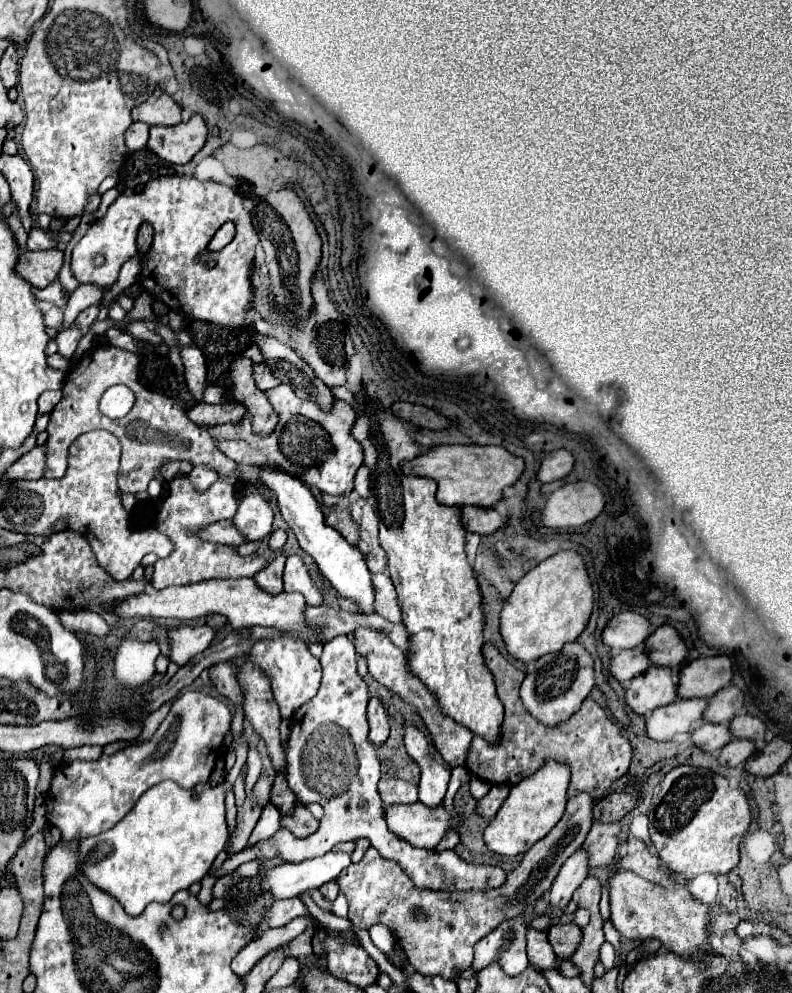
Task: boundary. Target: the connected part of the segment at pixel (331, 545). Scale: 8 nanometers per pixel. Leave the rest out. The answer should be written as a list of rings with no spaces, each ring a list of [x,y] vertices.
[[[259,468],[259,482],[275,494],[277,506],[279,506],[279,510],[283,514],[283,520],[289,524],[289,528],[297,536],[299,546],[309,556],[313,556],[315,564],[319,566],[321,574],[331,582],[331,586],[343,598],[353,600],[357,604],[359,612],[373,614],[375,612],[375,590],[373,590],[371,572],[369,572],[369,568],[365,564],[365,558],[335,528],[331,528],[331,526],[327,526],[323,522],[323,512],[321,512],[319,504],[317,504],[317,498],[313,496],[313,492],[301,480],[289,476],[285,472],[281,472],[281,470]]]

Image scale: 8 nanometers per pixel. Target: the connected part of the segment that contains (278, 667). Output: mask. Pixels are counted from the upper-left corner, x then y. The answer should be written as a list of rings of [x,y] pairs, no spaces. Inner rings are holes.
[[[293,638],[261,640],[251,650],[251,660],[271,676],[271,688],[279,704],[281,716],[289,718],[301,704],[311,700],[317,694],[321,682],[321,664],[307,650],[307,644]]]

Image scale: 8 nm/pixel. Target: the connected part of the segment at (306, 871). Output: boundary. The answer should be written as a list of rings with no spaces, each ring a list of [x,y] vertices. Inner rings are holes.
[[[329,850],[327,854],[317,858],[303,860],[299,864],[285,862],[263,874],[265,880],[261,884],[261,890],[271,890],[275,900],[293,898],[305,890],[313,890],[329,880],[335,880],[349,864],[351,854],[335,850]]]

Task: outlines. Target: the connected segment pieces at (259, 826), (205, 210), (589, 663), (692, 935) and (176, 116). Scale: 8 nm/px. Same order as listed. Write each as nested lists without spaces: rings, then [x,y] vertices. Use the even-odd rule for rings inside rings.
[[[271,803],[267,804],[262,811],[259,821],[253,829],[251,836],[249,837],[247,848],[253,846],[255,842],[272,837],[281,828],[280,818],[281,815],[277,808],[275,808]]]
[[[159,176],[149,180],[141,194],[119,194],[107,208],[105,216],[95,220],[85,236],[75,244],[71,252],[71,272],[83,284],[111,286],[123,262],[139,255],[141,271],[139,283],[149,294],[159,298],[169,309],[178,309],[189,320],[205,320],[225,328],[243,326],[243,316],[251,308],[251,262],[255,256],[255,244],[259,242],[251,216],[243,206],[241,196],[225,184],[207,180],[201,182],[195,176]],[[195,180],[195,188],[185,190]],[[227,220],[233,220],[237,234],[229,246],[219,252],[207,252],[207,244]],[[143,222],[151,222],[155,228],[153,248],[145,253],[137,249],[137,228]],[[103,256],[103,264],[95,266],[93,258]],[[151,256],[151,258],[149,258]],[[215,260],[215,268],[207,268],[205,262]],[[156,285],[161,292],[155,290]]]
[[[567,642],[559,652],[539,658],[535,668],[527,672],[521,684],[521,700],[525,702],[525,708],[533,716],[537,716],[537,720],[553,726],[565,722],[573,712],[577,712],[577,708],[589,696],[593,686],[595,686],[595,670],[591,654],[585,650],[583,644]]]
[[[629,836],[627,848],[625,848],[625,856],[617,862],[617,870],[615,874],[611,874],[609,878],[611,882],[611,922],[617,928],[617,932],[625,938],[631,940],[647,940],[647,938],[655,938],[661,942],[661,946],[667,952],[673,952],[681,958],[697,958],[699,954],[715,954],[713,946],[709,944],[709,914],[711,914],[711,906],[709,904],[699,904],[691,892],[687,890],[685,884],[675,882],[673,876],[659,866],[659,858],[655,852],[651,852],[641,840]]]
[[[161,86],[155,88],[155,92],[145,100],[143,104],[135,106],[131,110],[133,122],[143,122],[147,126],[171,126],[181,122],[181,106],[173,100],[171,94],[167,94]]]

